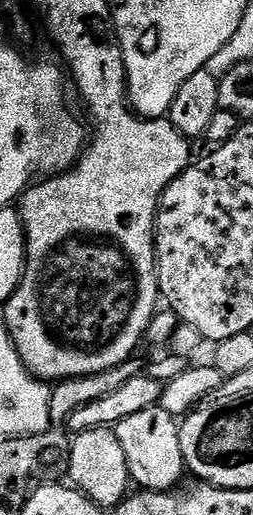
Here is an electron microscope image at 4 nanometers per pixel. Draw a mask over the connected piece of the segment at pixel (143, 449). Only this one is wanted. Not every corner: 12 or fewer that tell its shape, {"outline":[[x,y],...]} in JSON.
{"outline":[[160,405],[115,430],[130,480],[172,491],[186,478],[178,420]]}

